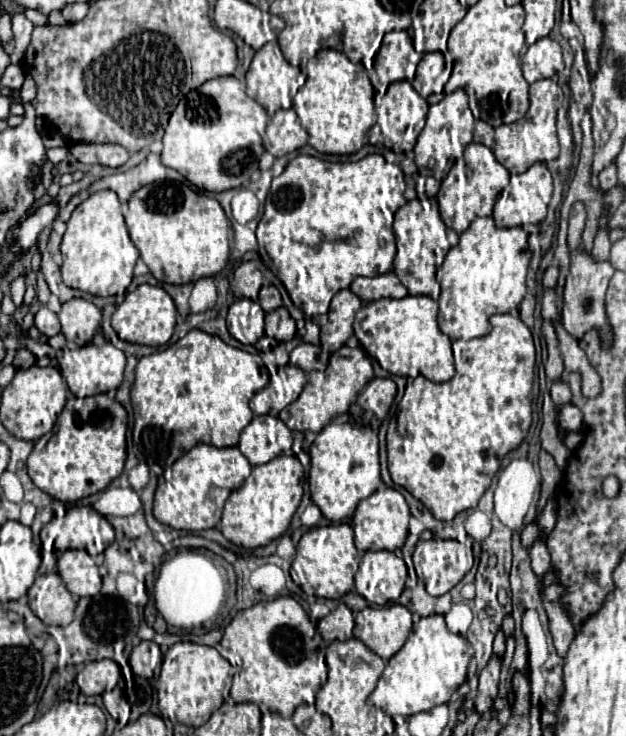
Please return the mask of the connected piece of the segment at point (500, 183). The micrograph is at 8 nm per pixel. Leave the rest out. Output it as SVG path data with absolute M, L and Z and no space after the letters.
M468 144L464 150L464 160L457 159L450 174L442 180L440 192L438 192L438 204L440 204L440 214L442 220L448 228L456 230L458 234L462 234L470 222L478 216L492 216L492 208L494 202L498 198L498 194L509 184L510 174L494 156L494 152L484 146L484 144Z

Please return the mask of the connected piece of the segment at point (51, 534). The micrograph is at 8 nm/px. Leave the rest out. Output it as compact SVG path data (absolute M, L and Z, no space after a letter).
M73 506L67 511L64 510L64 514L58 514L54 518L58 518L58 520L50 520L40 532L42 548L48 552L64 552L70 548L80 548L80 550L86 550L90 555L96 556L115 540L113 527L92 506Z

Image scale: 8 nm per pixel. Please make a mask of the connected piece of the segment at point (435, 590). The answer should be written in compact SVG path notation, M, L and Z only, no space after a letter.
M420 540L414 550L414 568L430 596L452 590L473 566L471 549L456 540Z

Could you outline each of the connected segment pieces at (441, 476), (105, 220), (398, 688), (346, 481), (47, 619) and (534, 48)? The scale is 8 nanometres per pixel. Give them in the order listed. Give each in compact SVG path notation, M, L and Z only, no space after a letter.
M494 314L490 318L492 330L488 336L482 338L474 338L474 340L455 340L452 342L452 351L455 362L455 374L452 380L436 384L426 380L424 376L418 376L412 380L412 384L406 386L406 394L400 402L400 410L396 416L396 432L394 438L388 438L388 470L390 476L394 480L394 484L406 488L414 498L422 500L422 504L426 504L426 508L430 508L430 512L434 512L436 520L452 520L458 512L468 510L468 508L476 508L478 500L482 498L482 494L488 490L488 486L492 484L494 474L500 468L500 460L514 448L520 446L520 442L526 438L528 428L532 424L532 402L530 402L530 392L532 392L532 384L534 384L534 366L536 366L536 350L534 350L534 342L532 342L532 332L528 330L528 326L518 318L518 316L510 316L510 314Z
M102 190L86 198L70 216L62 238L62 280L70 288L94 296L116 296L124 294L132 282L132 270L140 258L138 248L132 244L124 216L120 210L120 200L116 192Z
M432 614L420 618L414 624L412 634L406 644L388 660L374 692L370 694L370 704L382 708L388 716L412 716L416 712L432 710L434 706L446 704L458 686L466 680L468 670L468 640L448 632L444 616Z
M350 414L336 416L314 440L310 448L312 468L310 468L310 494L312 502L322 510L322 514L332 520L350 518L358 502L382 484L380 464L378 464L378 436L370 426L360 426Z
M42 574L28 590L32 612L46 624L68 626L74 616L76 602L58 574Z
M550 37L534 42L522 58L522 70L528 84L560 74L564 70L560 44Z

